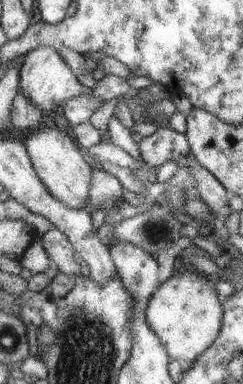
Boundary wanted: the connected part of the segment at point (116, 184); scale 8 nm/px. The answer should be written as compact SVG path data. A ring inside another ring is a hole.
M97 167L94 170L93 179L91 179L91 201L87 205L87 210L93 212L95 209L107 209L108 215L106 222L110 222L115 228L119 223L125 220L125 217L119 217L119 205L125 203L125 187L121 181L109 173Z

